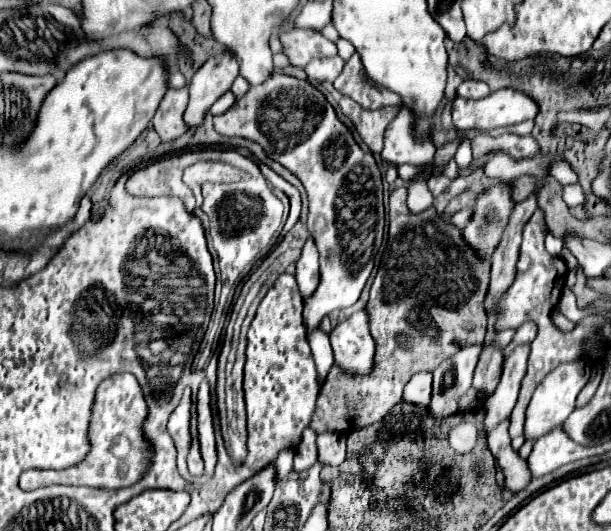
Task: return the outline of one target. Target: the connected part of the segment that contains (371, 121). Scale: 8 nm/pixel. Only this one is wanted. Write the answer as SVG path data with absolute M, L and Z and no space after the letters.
M342 97L340 109L352 119L356 131L360 133L360 137L368 145L368 149L374 155L378 155L382 151L382 131L388 127L392 117L396 115L396 107L382 107L382 109L370 111L370 109L362 109L350 97Z

